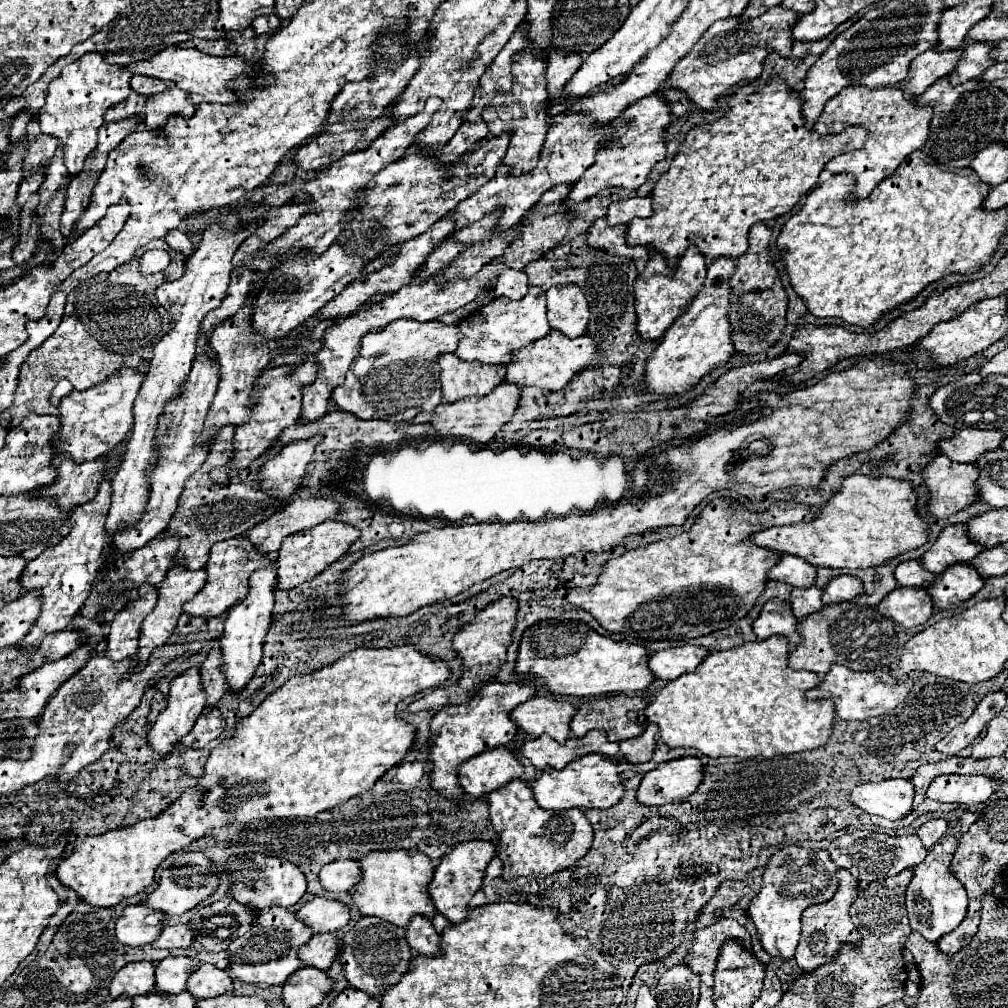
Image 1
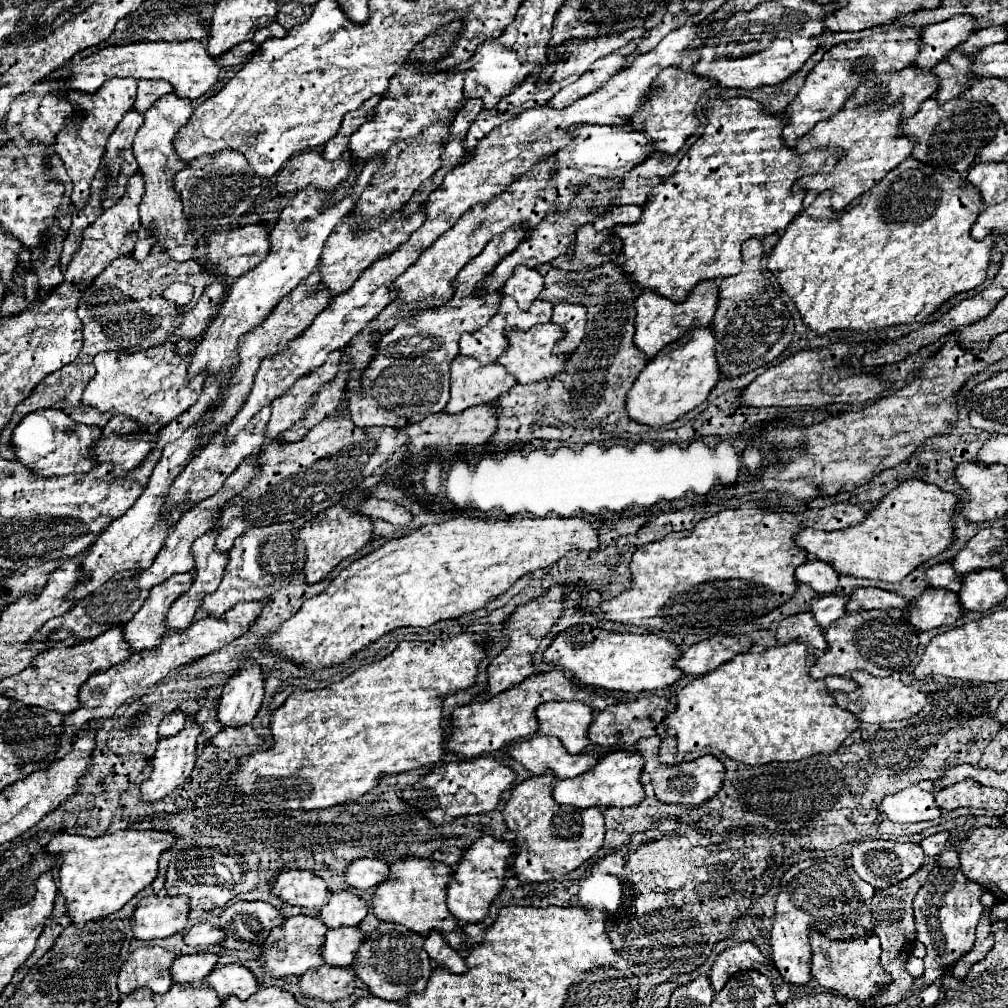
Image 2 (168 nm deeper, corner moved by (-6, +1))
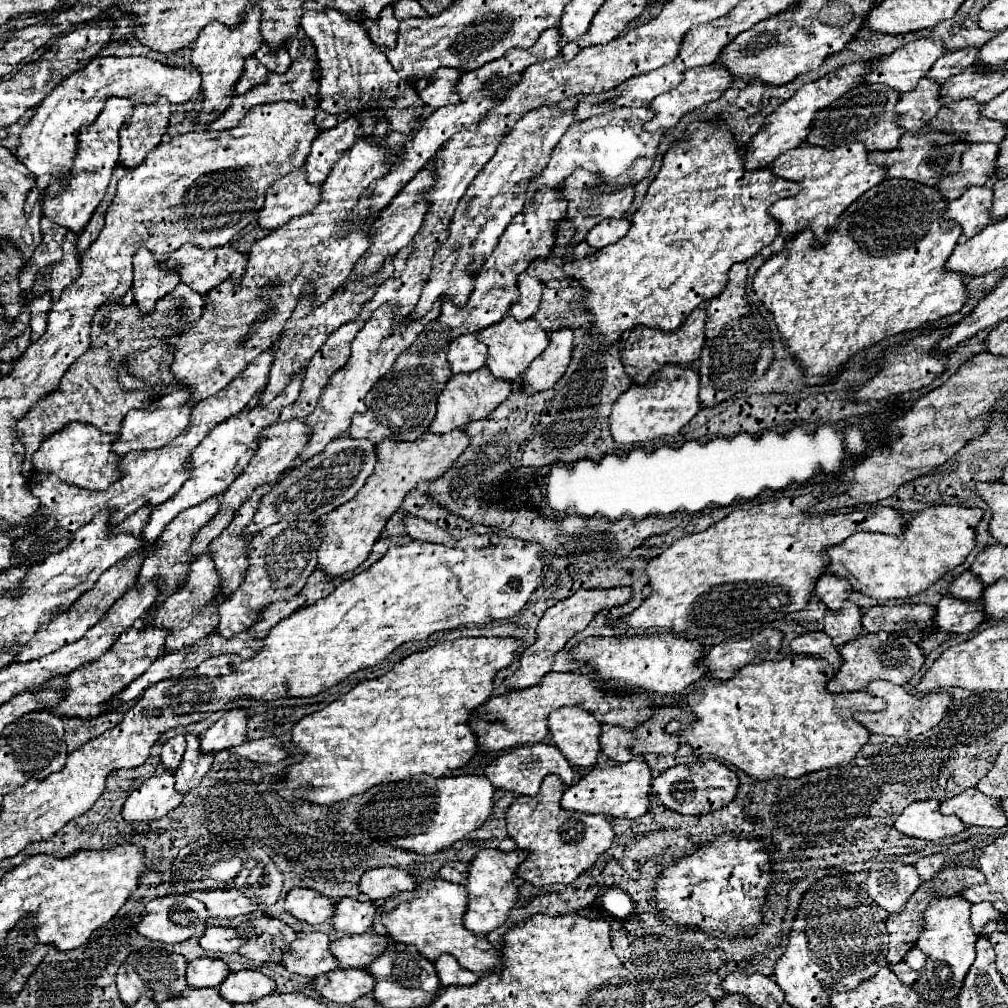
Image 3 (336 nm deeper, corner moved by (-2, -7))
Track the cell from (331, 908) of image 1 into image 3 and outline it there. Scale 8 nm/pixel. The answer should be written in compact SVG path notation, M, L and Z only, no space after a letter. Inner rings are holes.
M342 898L336 906L336 914L330 920L338 936L346 934L364 934L376 916L376 906L370 900Z

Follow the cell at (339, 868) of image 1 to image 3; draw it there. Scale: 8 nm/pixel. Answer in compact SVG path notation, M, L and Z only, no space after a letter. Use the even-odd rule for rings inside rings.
M372 868L360 880L360 892L374 900L388 900L404 890L414 890L416 880L408 870L400 868Z

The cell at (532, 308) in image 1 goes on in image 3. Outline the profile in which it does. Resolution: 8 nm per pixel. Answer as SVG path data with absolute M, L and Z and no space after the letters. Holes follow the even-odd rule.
M464 334L452 340L448 348L448 366L452 376L454 374L470 374L486 364L488 350L482 342L476 340L476 334Z

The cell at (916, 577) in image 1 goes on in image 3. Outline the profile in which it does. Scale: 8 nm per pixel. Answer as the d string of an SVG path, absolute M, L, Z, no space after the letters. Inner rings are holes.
M964 572L950 586L950 594L960 600L978 600L982 590L984 590L984 584L972 572Z

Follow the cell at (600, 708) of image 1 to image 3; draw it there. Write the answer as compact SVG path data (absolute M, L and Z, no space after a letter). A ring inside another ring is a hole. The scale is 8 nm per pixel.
M672 706L672 708L658 708L658 712L654 714L654 718L650 718L644 724L640 724L634 732L624 732L618 726L602 726L602 738L600 738L602 752L608 758L616 760L616 762L628 762L628 760L632 760L638 754L650 754L650 752L654 752L654 754L674 754L678 750L678 746L680 746L680 740L678 740L678 736L668 734L664 730L670 720L684 720L684 722L690 724L690 722L696 720L696 716L688 708Z

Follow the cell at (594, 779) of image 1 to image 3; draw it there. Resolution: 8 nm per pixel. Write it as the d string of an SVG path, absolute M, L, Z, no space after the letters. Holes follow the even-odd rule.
M636 756L626 764L618 764L614 768L598 768L570 786L562 796L562 808L586 814L604 814L616 818L640 818L648 812L652 792L652 772L644 760L644 756Z

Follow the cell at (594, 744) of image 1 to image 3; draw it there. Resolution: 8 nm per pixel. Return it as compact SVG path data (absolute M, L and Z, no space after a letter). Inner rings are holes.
M546 742L528 744L528 746L514 748L510 752L504 752L490 766L486 766L484 774L494 784L496 790L512 792L512 794L526 794L526 796L538 794L538 788L546 774L558 774L566 786L572 786L572 782L574 782L574 770L572 770L570 762L562 756L562 752L554 744L546 744Z

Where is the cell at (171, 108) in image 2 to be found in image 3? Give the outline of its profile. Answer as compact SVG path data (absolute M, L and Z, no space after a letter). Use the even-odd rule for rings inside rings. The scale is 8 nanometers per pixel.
M146 248L138 250L134 256L134 304L138 306L140 314L146 316L154 310L156 302L162 300L166 294L170 294L178 282L180 276L176 272L166 272L164 264L158 264L154 254Z

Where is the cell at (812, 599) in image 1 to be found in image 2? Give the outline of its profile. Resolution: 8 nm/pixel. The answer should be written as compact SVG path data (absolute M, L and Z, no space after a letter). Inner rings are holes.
M824 594L812 598L812 614L822 630L826 630L836 618L846 614L846 600L844 594Z

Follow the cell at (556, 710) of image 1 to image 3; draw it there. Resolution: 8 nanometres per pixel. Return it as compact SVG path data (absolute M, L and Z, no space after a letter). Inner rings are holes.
M560 708L548 718L550 736L568 762L574 766L594 766L600 754L602 728L584 708Z

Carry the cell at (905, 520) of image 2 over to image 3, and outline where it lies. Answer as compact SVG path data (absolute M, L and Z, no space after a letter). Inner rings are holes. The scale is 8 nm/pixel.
M928 506L908 520L904 534L886 536L860 532L846 542L830 548L830 568L826 568L826 572L846 578L854 590L870 598L894 600L916 596L928 590L946 572L954 570L968 558L974 548L976 526L982 516L984 510L980 508Z

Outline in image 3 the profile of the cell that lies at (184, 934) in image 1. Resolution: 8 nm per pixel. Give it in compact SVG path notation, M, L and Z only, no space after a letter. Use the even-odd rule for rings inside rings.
M224 926L208 928L206 934L200 938L200 946L206 950L208 956L238 952L242 942L244 942L244 938L240 938L236 928L230 928L230 926L226 926L226 928Z

